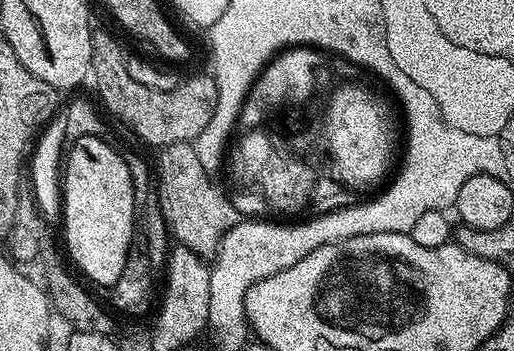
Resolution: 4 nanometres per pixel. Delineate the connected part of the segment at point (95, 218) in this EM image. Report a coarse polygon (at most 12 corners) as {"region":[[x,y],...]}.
{"region":[[102,137],[62,170],[66,256],[95,285],[121,279],[137,237],[133,179]]}

